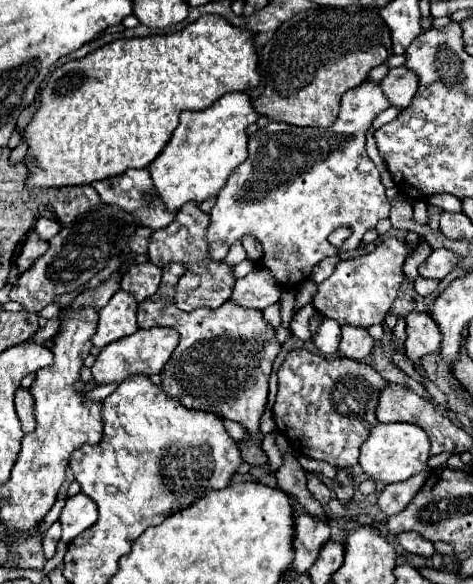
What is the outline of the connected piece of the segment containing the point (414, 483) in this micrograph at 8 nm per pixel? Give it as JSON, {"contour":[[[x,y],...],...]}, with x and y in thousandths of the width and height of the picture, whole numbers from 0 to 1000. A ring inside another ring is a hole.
{"contour":[[[894,807],[894,810],[882,810],[856,824],[844,824],[844,827],[827,827],[818,830],[805,848],[801,848],[801,868],[827,885],[835,878],[848,878],[865,858],[873,854],[873,848],[886,841],[886,834],[899,827],[907,807]]]}

